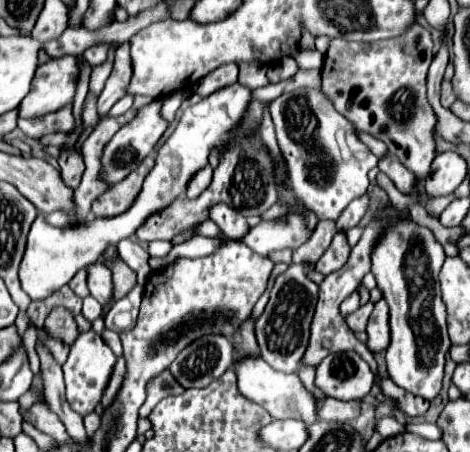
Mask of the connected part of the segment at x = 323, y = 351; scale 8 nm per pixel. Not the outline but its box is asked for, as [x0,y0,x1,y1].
[302,223,382,373]

